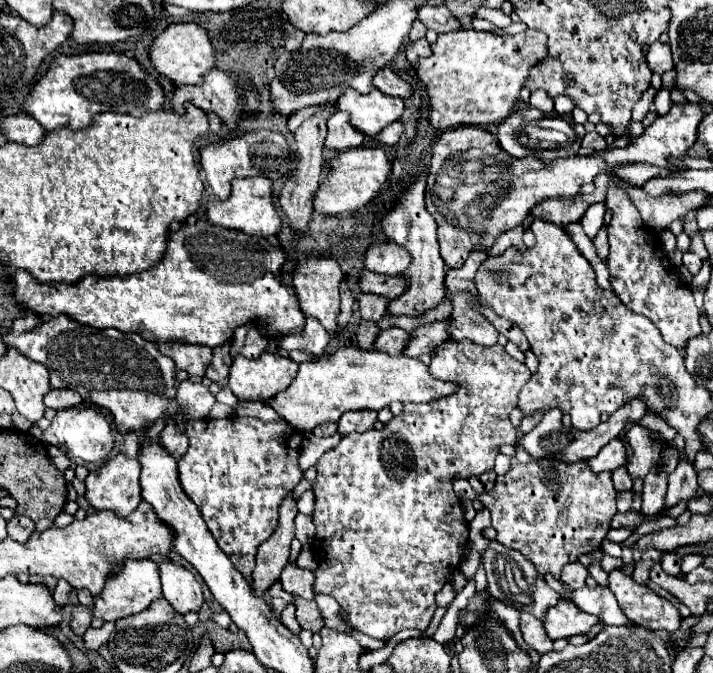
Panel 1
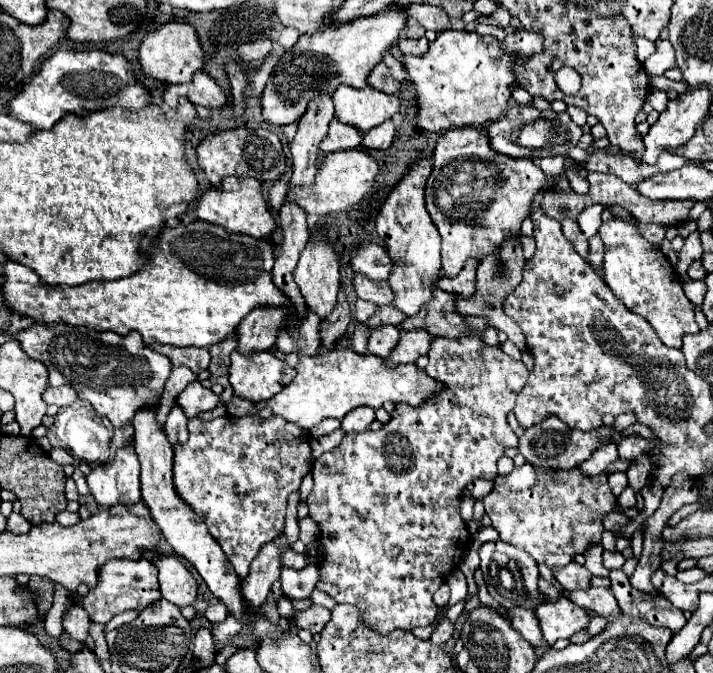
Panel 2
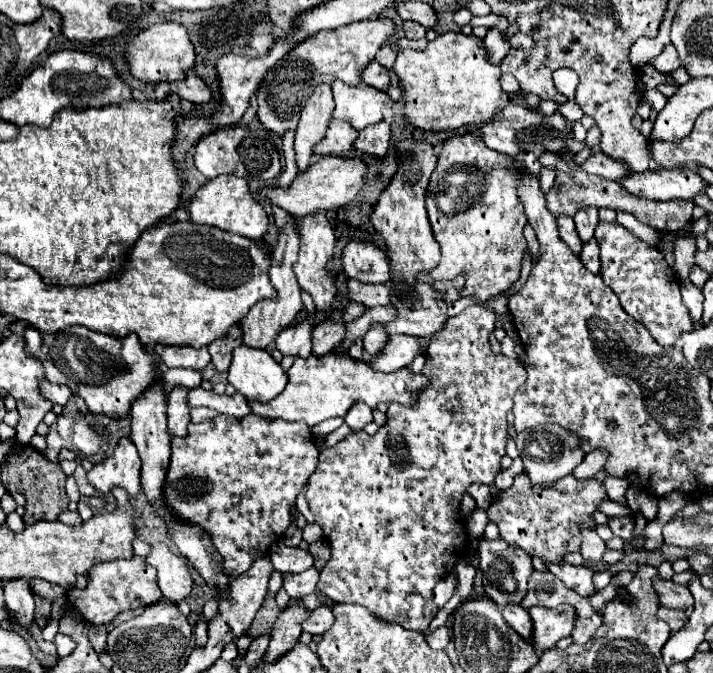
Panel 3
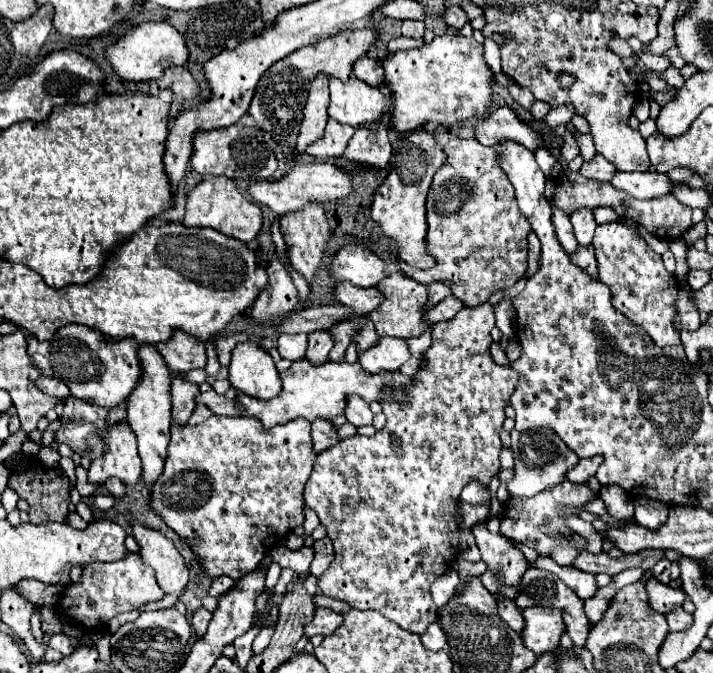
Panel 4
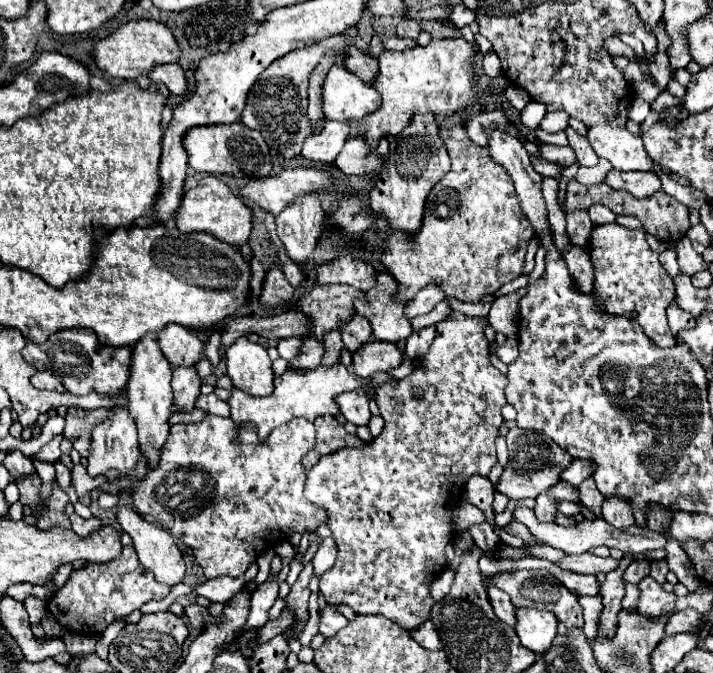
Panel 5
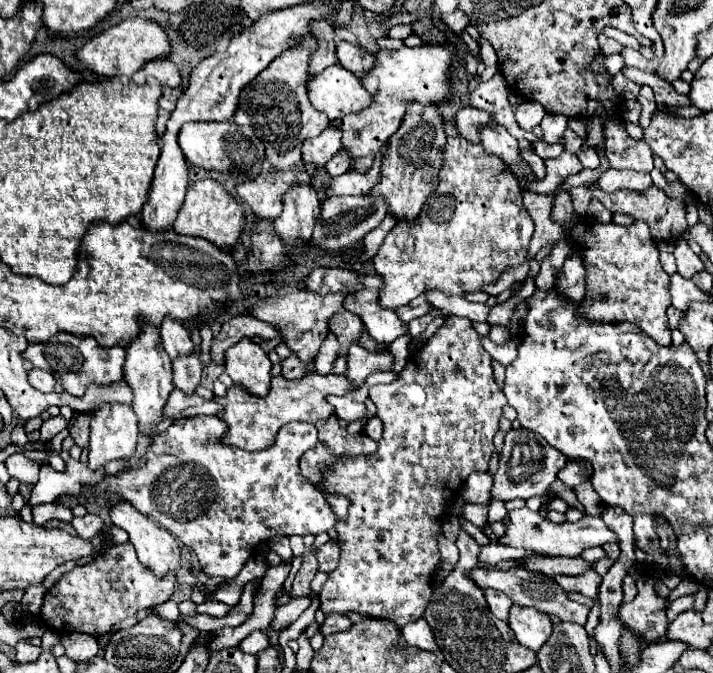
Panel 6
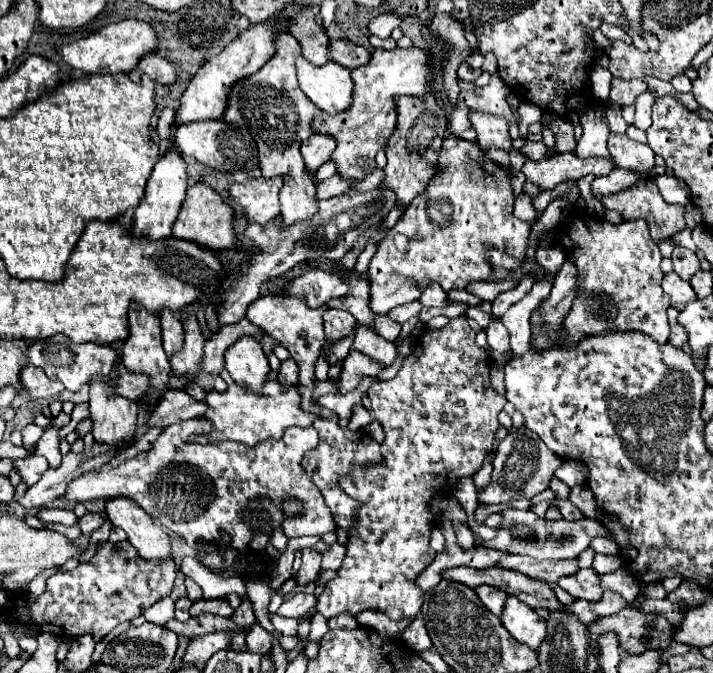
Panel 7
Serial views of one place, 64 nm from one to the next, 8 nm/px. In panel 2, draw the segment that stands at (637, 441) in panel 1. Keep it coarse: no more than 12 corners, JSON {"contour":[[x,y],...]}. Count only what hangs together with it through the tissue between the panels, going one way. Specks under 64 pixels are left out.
{"contour":[[640,456],[626,470],[630,488],[640,490],[650,466],[648,456]]}

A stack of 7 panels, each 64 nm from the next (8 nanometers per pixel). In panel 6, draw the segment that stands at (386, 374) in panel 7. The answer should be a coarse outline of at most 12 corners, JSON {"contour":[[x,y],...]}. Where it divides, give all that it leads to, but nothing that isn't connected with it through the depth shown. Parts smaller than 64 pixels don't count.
{"contour":[[408,333],[390,344],[391,371],[400,373],[410,358]]}

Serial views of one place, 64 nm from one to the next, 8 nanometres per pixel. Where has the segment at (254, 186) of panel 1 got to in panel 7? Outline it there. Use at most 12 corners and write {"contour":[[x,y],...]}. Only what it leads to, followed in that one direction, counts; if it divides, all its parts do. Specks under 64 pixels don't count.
{"contour":[[208,184],[188,186],[172,234],[212,250],[234,244],[234,210]]}

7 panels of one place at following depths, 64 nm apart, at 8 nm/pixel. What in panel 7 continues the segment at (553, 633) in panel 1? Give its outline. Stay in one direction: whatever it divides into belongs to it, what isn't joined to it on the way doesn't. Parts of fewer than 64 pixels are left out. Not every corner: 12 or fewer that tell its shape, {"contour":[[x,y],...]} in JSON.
{"contour":[[508,598],[504,628],[536,650],[546,634],[546,620],[534,608]]}

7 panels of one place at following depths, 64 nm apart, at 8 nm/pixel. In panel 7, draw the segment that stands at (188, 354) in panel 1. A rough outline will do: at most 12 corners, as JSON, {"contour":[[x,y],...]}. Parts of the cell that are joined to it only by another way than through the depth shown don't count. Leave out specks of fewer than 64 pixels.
{"contour":[[164,310],[164,350],[172,356],[184,344],[182,322]]}

